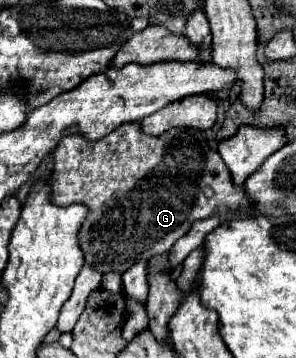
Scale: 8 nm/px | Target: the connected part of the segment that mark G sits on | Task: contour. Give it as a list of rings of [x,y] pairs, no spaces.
[[[121,124],[109,136],[97,142],[85,142],[83,136],[65,136],[53,154],[51,202],[57,206],[83,204],[89,208],[85,222],[79,230],[79,246],[85,264],[93,270],[107,274],[123,274],[137,262],[147,262],[153,256],[169,252],[169,246],[189,232],[195,220],[213,214],[225,216],[227,212],[247,212],[253,202],[243,186],[235,186],[229,168],[221,156],[209,148],[205,134],[189,128],[173,128],[163,136],[145,136],[137,124]]]

